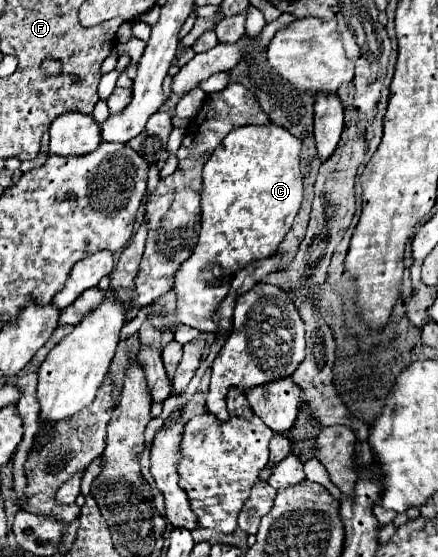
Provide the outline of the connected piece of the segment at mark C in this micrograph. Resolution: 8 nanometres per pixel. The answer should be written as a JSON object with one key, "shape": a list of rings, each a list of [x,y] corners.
{"shape":[[[241,126],[223,138],[223,142],[215,148],[211,158],[203,168],[203,190],[201,190],[201,212],[203,224],[199,242],[189,260],[183,262],[179,274],[175,276],[173,290],[179,298],[179,322],[199,332],[217,332],[219,326],[213,322],[213,314],[217,312],[221,300],[227,296],[231,278],[241,268],[247,268],[255,260],[269,258],[275,254],[283,238],[293,226],[293,220],[303,202],[303,176],[299,170],[299,140],[283,130],[281,126]]]}

